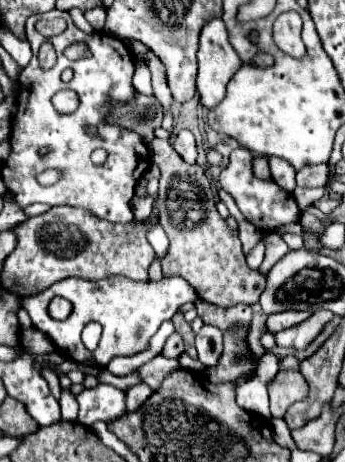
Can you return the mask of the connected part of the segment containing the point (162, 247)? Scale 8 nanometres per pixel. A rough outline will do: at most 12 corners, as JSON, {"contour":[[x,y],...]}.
{"contour":[[160,224],[150,228],[148,236],[156,258],[164,258],[168,238]]}

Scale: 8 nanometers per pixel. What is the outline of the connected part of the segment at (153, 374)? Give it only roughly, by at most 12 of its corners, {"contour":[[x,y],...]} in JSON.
{"contour":[[156,356],[140,366],[142,382],[152,390],[180,364]]}

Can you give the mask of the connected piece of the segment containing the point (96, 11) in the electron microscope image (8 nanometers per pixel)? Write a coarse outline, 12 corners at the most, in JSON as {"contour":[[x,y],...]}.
{"contour":[[92,8],[84,16],[94,30],[104,28],[106,10]]}

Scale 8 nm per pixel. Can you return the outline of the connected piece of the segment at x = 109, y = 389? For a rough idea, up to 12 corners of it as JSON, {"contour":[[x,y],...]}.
{"contour":[[100,383],[78,394],[78,422],[124,416],[126,392]]}

